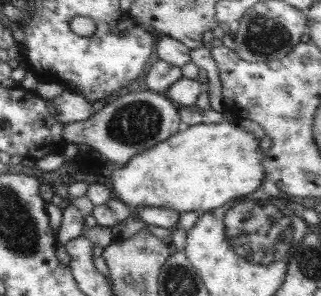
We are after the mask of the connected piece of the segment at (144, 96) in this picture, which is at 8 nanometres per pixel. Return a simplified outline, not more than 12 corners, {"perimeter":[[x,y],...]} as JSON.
{"perimeter":[[130,92],[65,124],[122,167],[184,127],[170,98]]}

